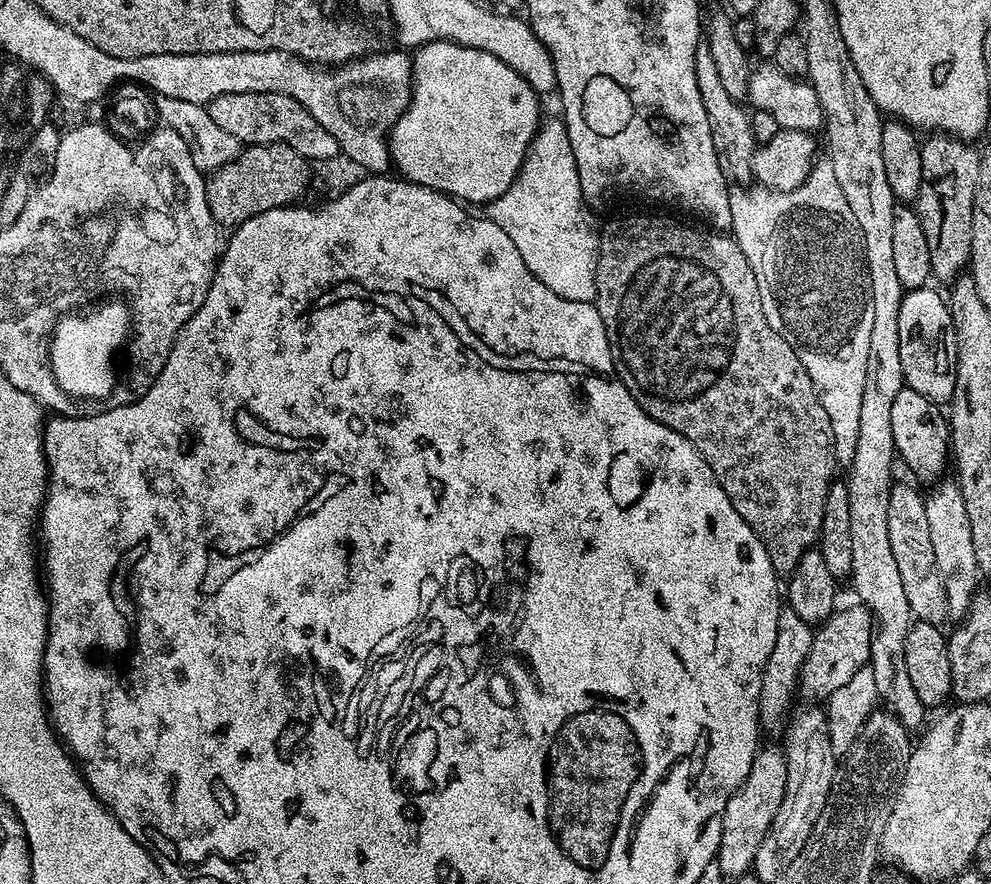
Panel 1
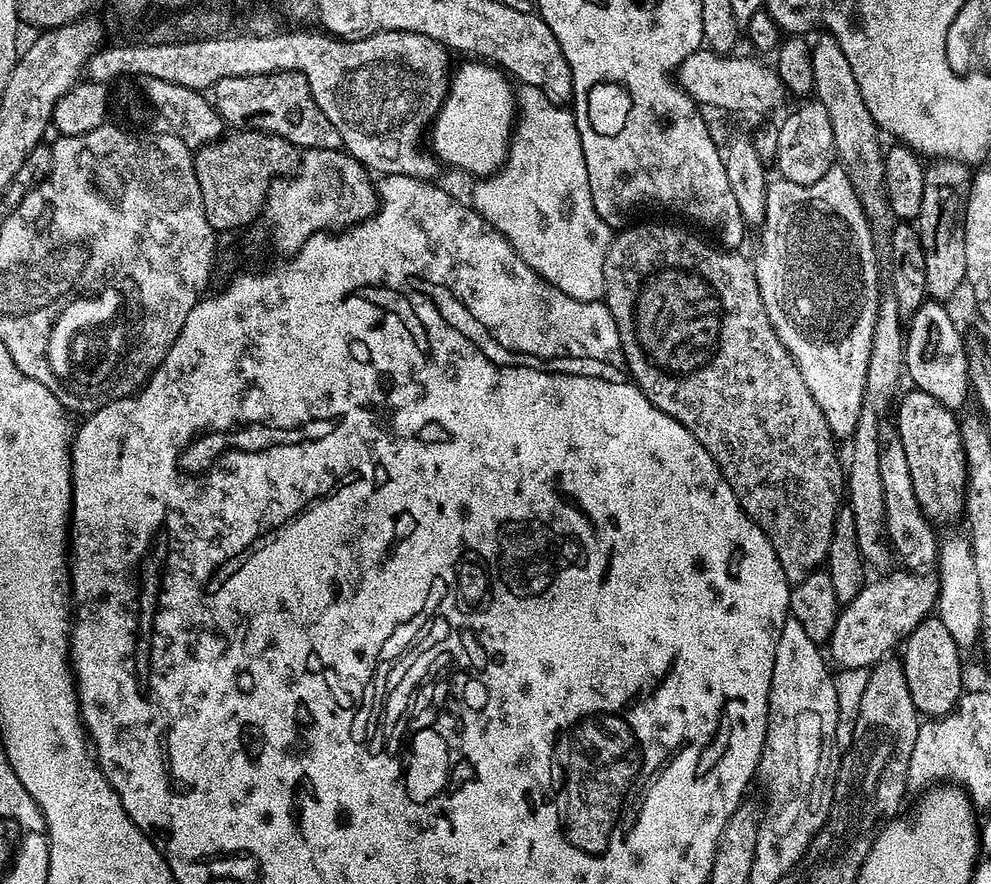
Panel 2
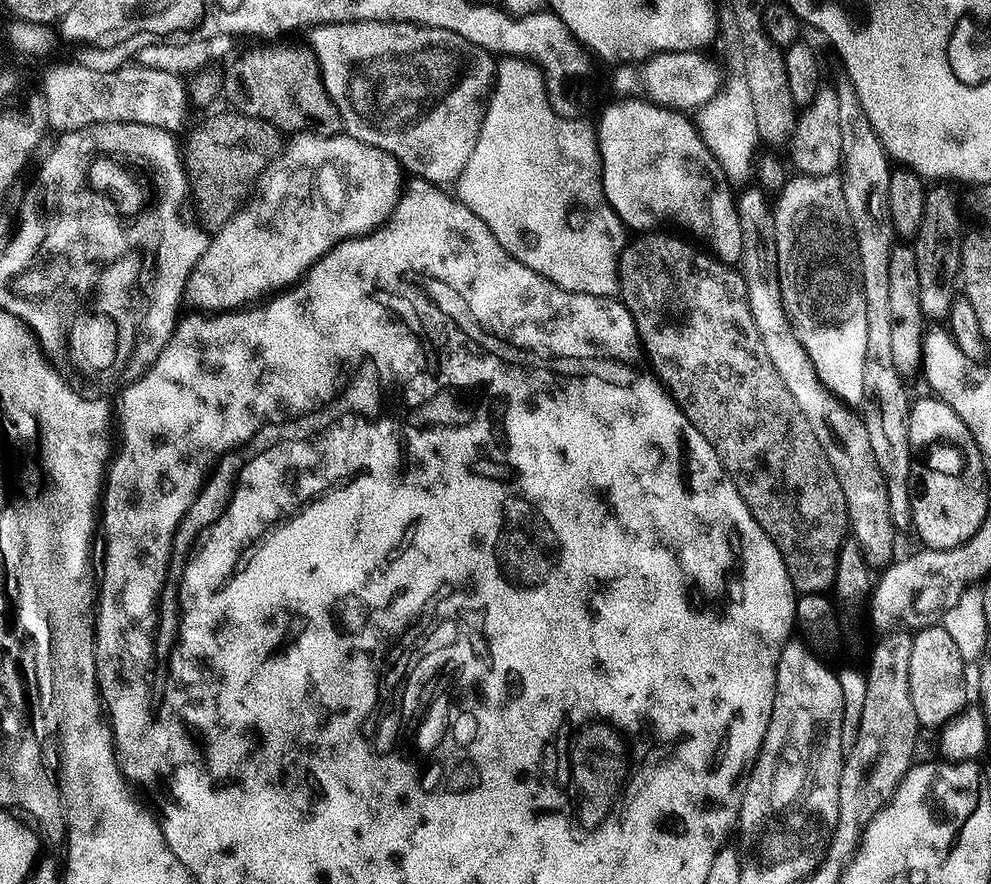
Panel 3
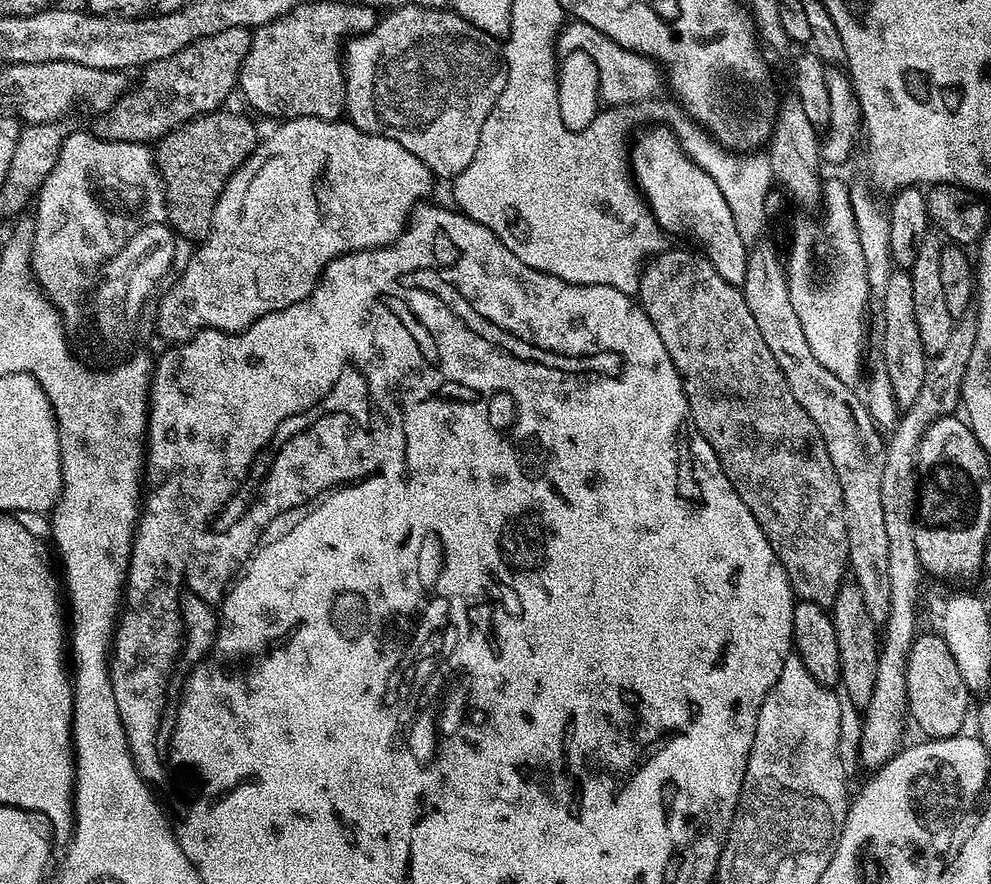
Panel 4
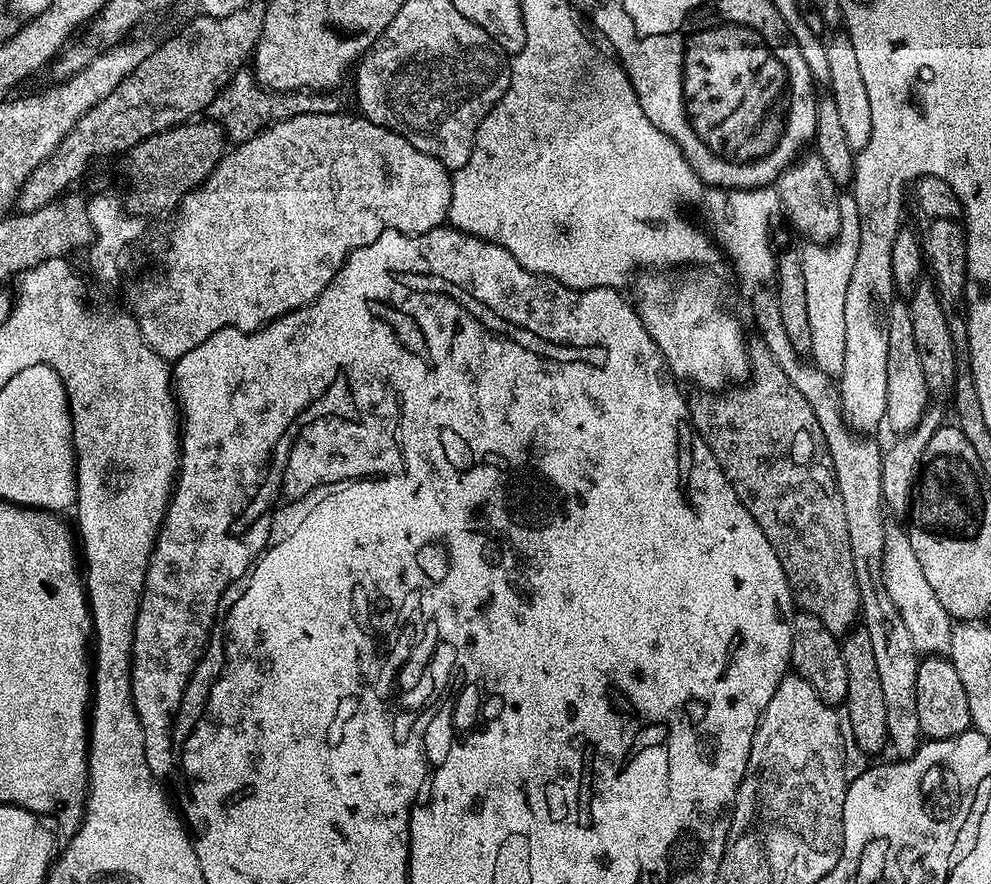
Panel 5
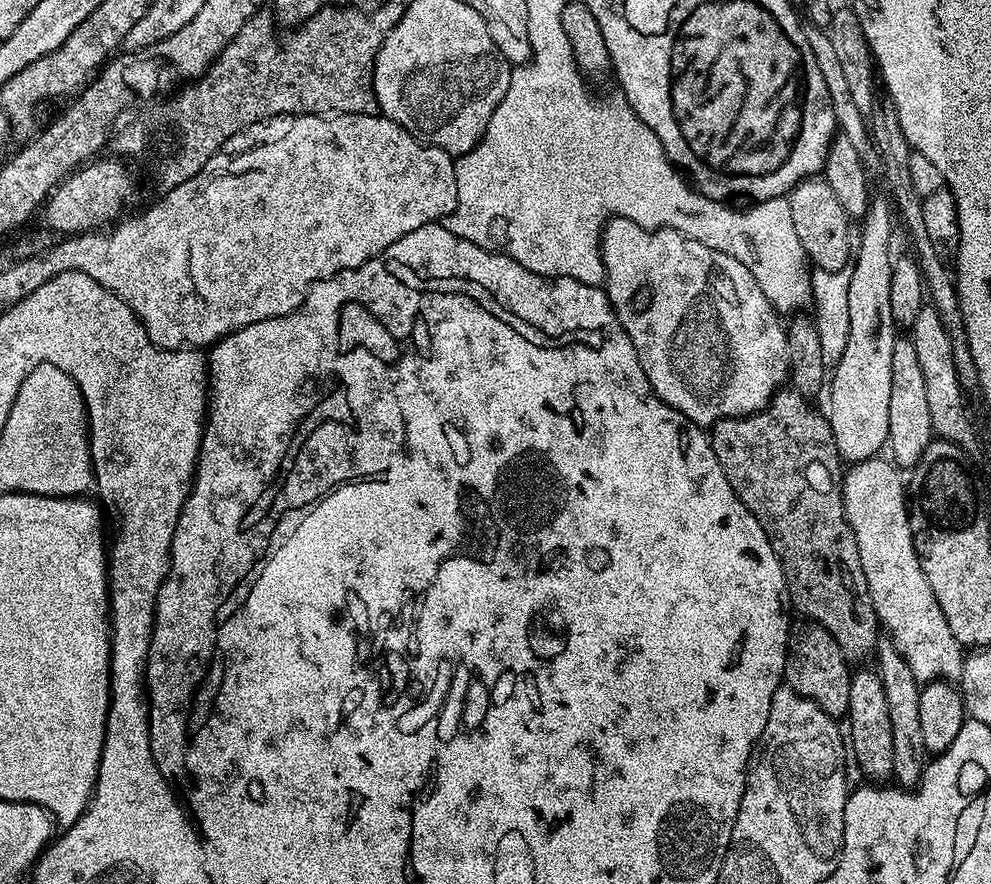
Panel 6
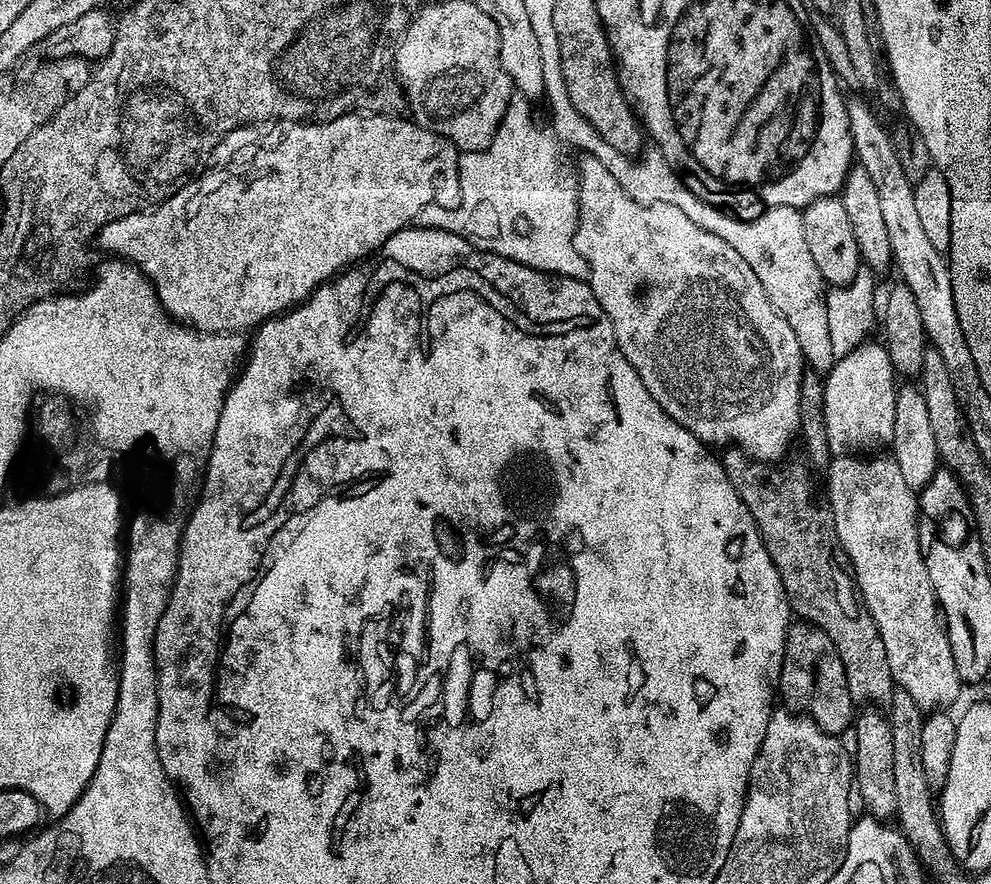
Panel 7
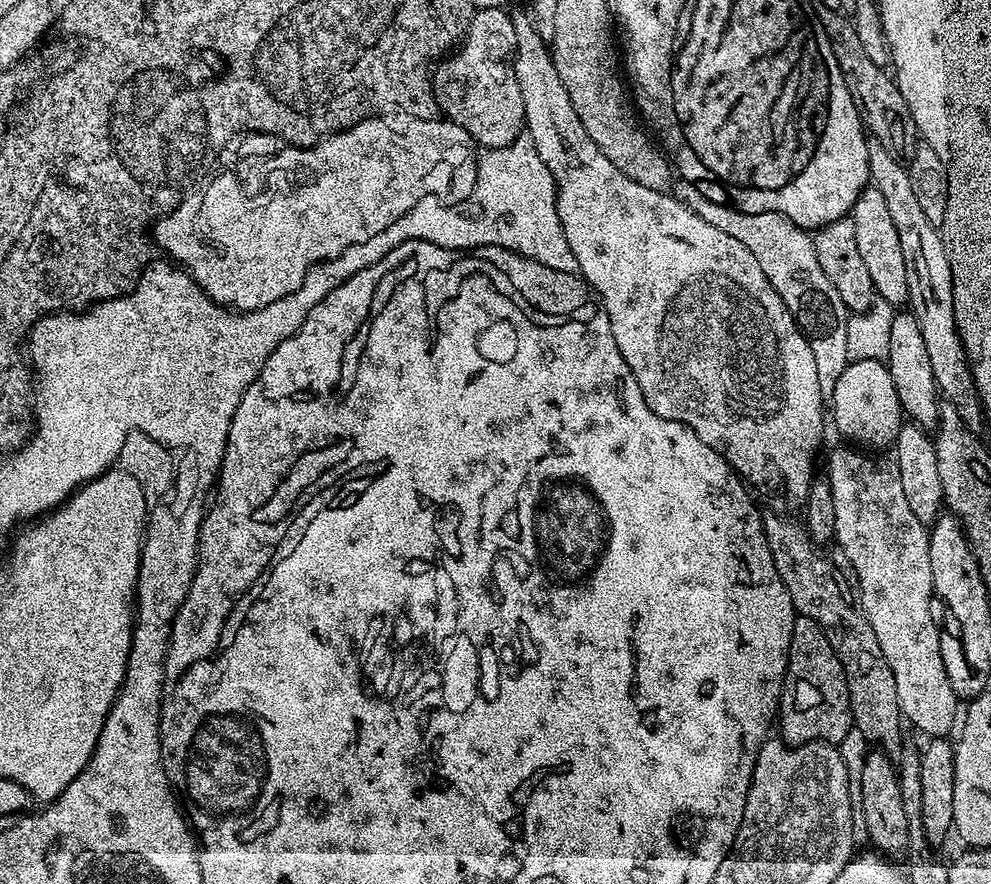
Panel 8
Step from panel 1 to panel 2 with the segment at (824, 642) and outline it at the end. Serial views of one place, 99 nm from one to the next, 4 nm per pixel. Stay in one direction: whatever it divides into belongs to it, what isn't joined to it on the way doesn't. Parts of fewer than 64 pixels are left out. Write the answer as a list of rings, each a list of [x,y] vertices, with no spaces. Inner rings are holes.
[[[907,570],[887,573],[884,578],[867,581],[862,591],[855,593],[843,605],[835,620],[827,643],[831,661],[841,669],[871,669],[885,659],[895,645],[901,645],[935,609],[939,599],[939,581],[927,573]]]

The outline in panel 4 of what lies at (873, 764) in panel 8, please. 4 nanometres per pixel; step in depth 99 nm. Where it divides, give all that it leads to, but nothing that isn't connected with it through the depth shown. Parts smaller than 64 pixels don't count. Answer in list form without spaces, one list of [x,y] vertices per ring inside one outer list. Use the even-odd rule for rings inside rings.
[[[854,582],[841,584],[834,602],[830,605],[830,615],[834,622],[834,635],[838,637],[840,684],[850,694],[850,702],[863,710],[874,695],[874,682],[878,679],[881,633],[874,618],[870,618],[870,613],[866,611],[862,590],[858,590]]]

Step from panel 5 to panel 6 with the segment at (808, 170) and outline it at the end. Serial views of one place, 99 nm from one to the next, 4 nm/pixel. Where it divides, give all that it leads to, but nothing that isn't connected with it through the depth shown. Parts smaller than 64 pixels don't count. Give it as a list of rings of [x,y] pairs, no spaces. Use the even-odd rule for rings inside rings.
[[[809,178],[792,189],[786,199],[790,206],[790,215],[794,218],[794,230],[798,234],[798,242],[802,242],[802,250],[809,261],[821,272],[845,271],[854,256],[854,228],[851,228],[853,225],[850,223],[850,217],[846,214],[846,210],[842,210],[834,190],[830,190],[830,186],[823,178]]]

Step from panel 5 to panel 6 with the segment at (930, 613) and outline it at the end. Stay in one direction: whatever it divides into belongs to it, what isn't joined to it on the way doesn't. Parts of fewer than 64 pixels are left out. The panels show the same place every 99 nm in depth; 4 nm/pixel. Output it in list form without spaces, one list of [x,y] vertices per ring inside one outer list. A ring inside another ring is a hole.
[[[873,458],[862,460],[851,465],[852,468],[842,476],[844,493],[844,517],[852,528],[854,538],[858,542],[858,558],[862,562],[862,574],[866,574],[866,586],[872,599],[876,616],[880,620],[887,639],[906,658],[910,670],[914,670],[914,678],[921,682],[930,680],[959,681],[964,665],[965,649],[950,634],[950,625],[946,623],[946,614],[942,614],[942,606],[938,606],[938,598],[934,598],[934,590],[930,590],[930,582],[926,582],[926,574],[922,574],[920,559],[916,553],[916,544],[912,541],[912,531],[908,514],[910,500],[904,497],[904,480],[901,469],[891,459]]]

